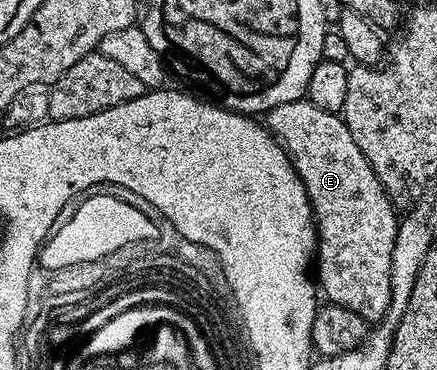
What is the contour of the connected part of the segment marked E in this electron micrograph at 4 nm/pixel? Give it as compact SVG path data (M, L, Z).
M302 97L264 112L263 122L288 151L313 207L313 218L317 224L315 279L324 298L326 295L330 304L351 309L367 321L381 319L391 303L391 253L395 249L399 222L399 215L393 212L394 200L379 177L375 177L375 169L371 169L367 157L363 157L363 149L355 145L355 137L351 137L340 114L319 109L319 105Z

